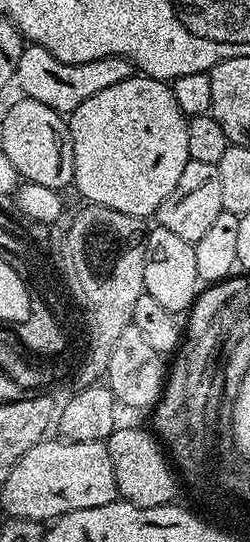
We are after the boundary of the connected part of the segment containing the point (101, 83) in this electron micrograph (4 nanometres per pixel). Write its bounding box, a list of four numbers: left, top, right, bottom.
[16,43,132,114]

